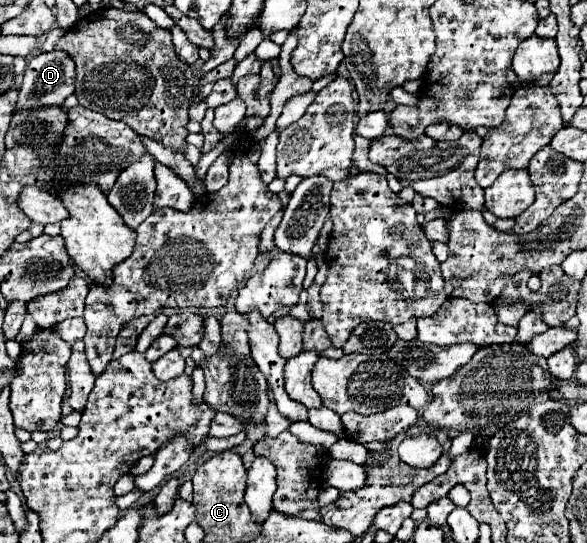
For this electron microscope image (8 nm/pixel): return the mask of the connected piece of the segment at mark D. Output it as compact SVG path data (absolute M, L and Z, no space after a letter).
M49 51L35 55L21 81L17 107L63 105L75 93L75 63L65 51Z

